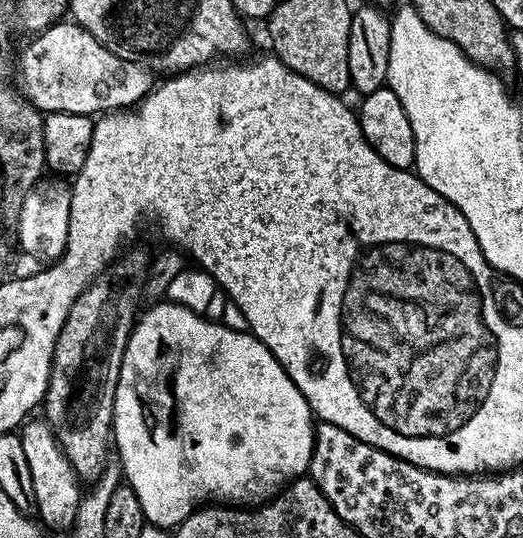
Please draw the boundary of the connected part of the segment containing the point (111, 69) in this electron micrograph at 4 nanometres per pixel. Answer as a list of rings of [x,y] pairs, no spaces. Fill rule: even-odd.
[[[60,20],[32,38],[16,66],[18,87],[40,112],[98,116],[133,107],[154,86],[153,73],[141,64],[118,58],[89,31],[72,20]]]

